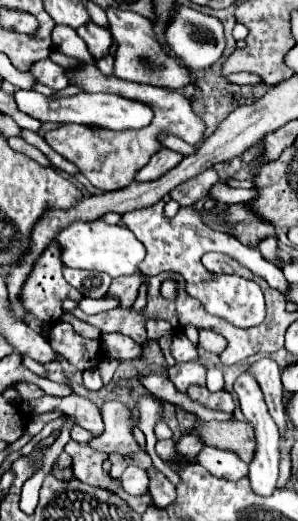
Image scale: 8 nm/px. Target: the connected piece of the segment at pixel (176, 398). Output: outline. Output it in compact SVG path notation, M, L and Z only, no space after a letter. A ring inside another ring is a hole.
M149 373L149 375L139 377L139 383L141 383L141 385L143 385L151 395L155 395L157 399L161 399L161 401L165 401L165 403L171 403L171 405L175 405L175 407L181 407L183 411L193 413L193 415L197 415L197 417L201 417L201 419L205 419L205 421L226 421L235 419L233 414L209 409L209 407L197 403L195 399L191 399L187 393L177 391L175 385L169 381L167 375Z

